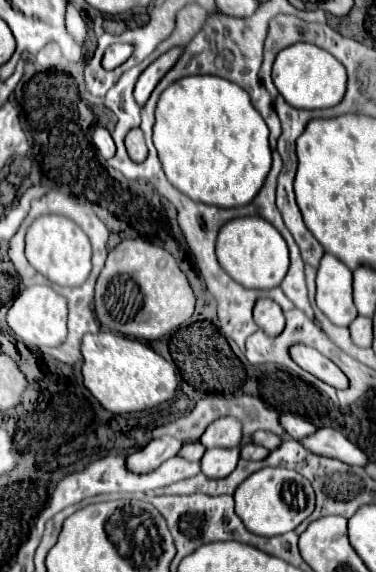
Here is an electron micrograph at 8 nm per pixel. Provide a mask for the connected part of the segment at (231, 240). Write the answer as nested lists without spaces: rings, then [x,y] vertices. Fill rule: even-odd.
[[[238,217],[224,223],[216,239],[216,257],[222,269],[248,289],[278,287],[290,265],[284,237],[262,217]]]

